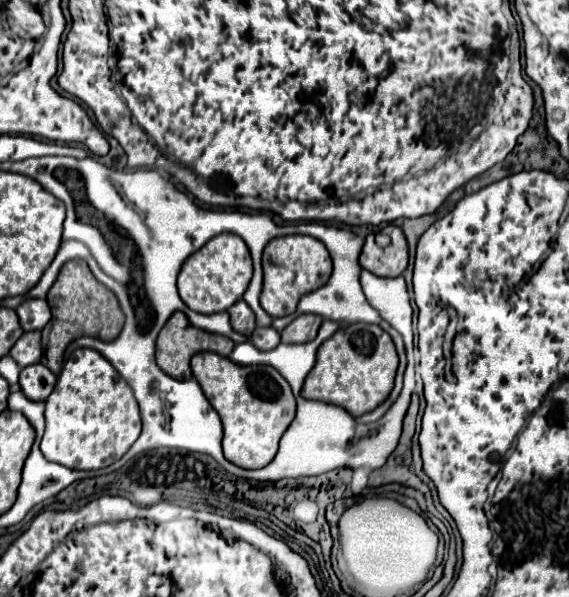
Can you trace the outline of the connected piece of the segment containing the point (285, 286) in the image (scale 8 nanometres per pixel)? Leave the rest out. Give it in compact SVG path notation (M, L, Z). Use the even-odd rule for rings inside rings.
M288 235L278 237L266 245L262 255L262 269L264 287L260 293L260 305L270 317L284 317L296 311L302 295L316 291L328 281L332 273L332 261L322 241L308 235Z

